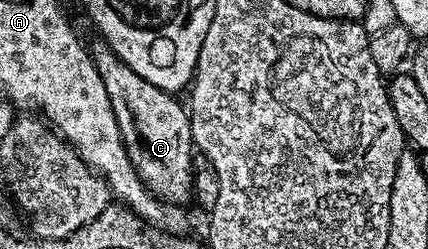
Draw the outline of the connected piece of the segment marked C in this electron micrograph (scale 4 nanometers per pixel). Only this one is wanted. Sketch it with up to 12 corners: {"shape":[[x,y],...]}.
{"shape":[[89,43],[128,156],[155,198],[190,202],[190,114]]}

